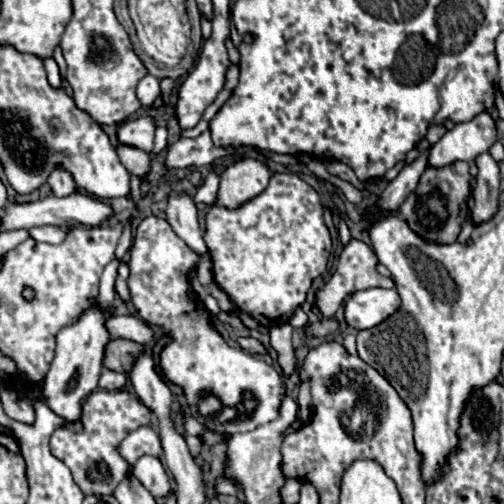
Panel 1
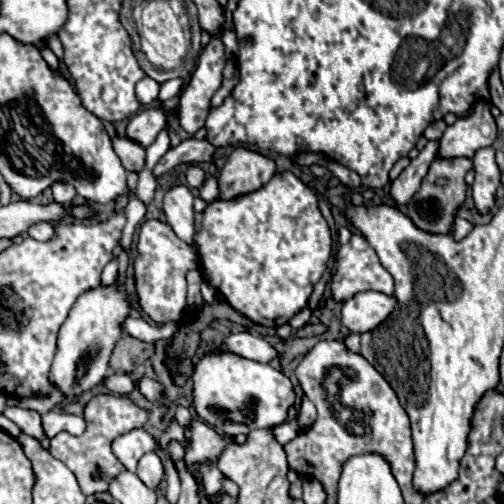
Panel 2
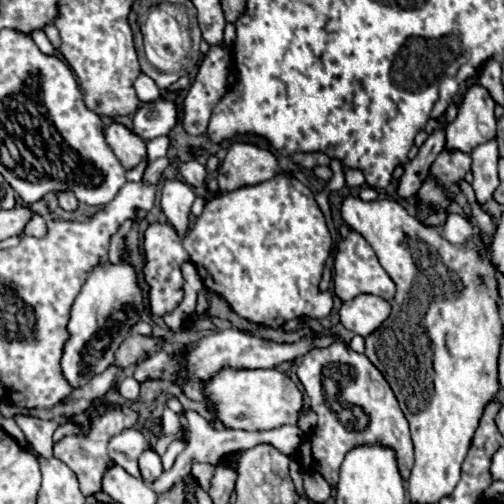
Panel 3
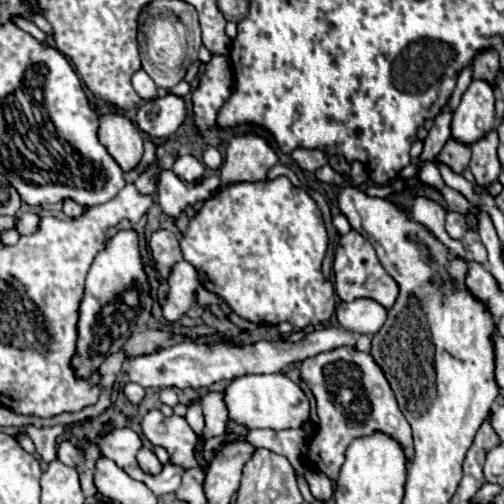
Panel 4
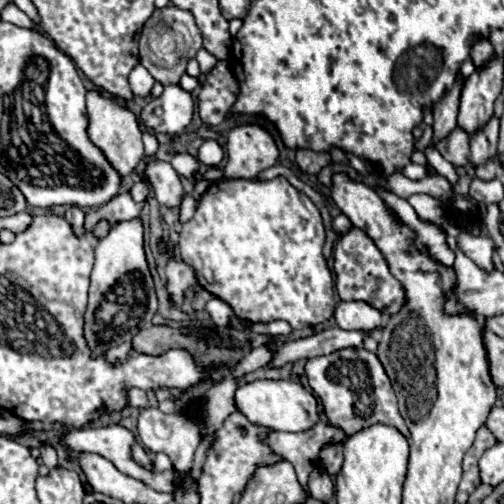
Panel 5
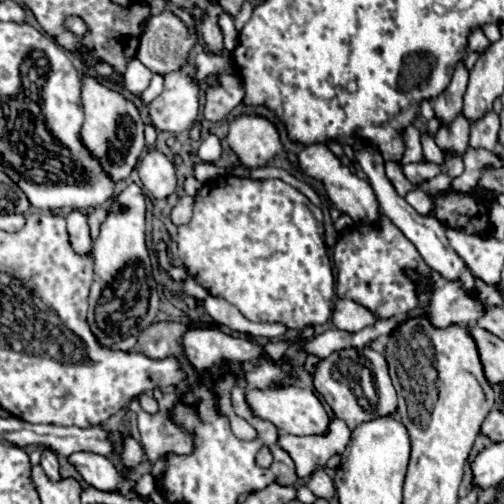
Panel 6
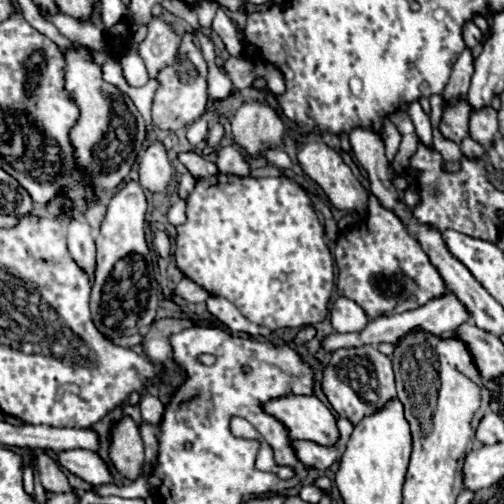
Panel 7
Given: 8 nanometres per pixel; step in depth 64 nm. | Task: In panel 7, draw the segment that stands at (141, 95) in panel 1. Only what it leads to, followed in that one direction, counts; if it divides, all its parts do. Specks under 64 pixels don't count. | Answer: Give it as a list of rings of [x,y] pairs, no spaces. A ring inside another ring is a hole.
[[[130,52],[130,54],[124,54],[120,58],[120,66],[124,70],[124,78],[130,86],[144,86],[150,78],[148,78],[148,72],[144,68],[144,60],[140,60],[138,54]]]

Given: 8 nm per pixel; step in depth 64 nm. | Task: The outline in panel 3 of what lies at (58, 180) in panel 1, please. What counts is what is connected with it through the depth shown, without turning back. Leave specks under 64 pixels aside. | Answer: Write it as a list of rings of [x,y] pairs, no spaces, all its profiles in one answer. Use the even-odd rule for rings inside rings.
[[[58,192],[58,202],[60,202],[60,208],[68,212],[74,212],[78,208],[78,200],[72,192]]]

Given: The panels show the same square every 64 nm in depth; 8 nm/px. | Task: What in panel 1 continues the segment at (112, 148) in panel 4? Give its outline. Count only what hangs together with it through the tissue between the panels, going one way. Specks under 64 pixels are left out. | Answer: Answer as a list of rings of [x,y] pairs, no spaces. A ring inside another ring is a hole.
[[[120,144],[116,148],[120,162],[124,164],[124,168],[128,168],[130,174],[134,176],[146,176],[150,170],[150,156],[146,152],[140,152],[140,148],[132,148],[126,144]]]

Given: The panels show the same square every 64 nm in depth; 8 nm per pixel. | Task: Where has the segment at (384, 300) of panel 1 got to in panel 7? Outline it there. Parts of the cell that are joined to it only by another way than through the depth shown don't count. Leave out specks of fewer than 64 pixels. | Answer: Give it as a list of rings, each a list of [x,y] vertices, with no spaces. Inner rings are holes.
[[[338,296],[330,308],[330,322],[336,332],[360,332],[368,324],[368,318],[356,302]]]

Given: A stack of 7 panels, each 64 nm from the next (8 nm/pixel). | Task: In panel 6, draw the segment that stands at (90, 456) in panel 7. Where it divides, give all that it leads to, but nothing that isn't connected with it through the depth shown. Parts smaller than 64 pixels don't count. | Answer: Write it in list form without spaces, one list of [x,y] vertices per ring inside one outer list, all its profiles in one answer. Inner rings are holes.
[[[74,452],[74,454],[68,456],[68,462],[96,490],[122,492],[126,496],[134,496],[134,494],[130,494],[132,482],[120,478],[120,474],[116,472],[114,464],[108,458],[104,458],[100,454],[94,454],[94,452]]]

